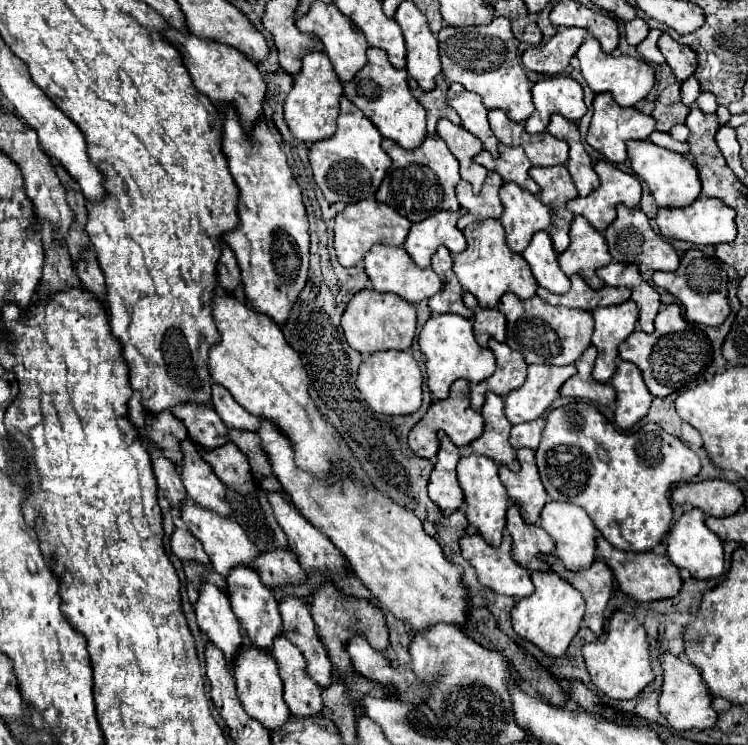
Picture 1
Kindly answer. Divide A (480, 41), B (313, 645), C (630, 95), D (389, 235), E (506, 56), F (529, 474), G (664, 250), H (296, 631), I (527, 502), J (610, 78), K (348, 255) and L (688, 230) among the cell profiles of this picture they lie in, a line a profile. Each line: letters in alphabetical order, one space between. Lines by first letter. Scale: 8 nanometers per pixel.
A E
B H
C J
D K
F I
G
L

